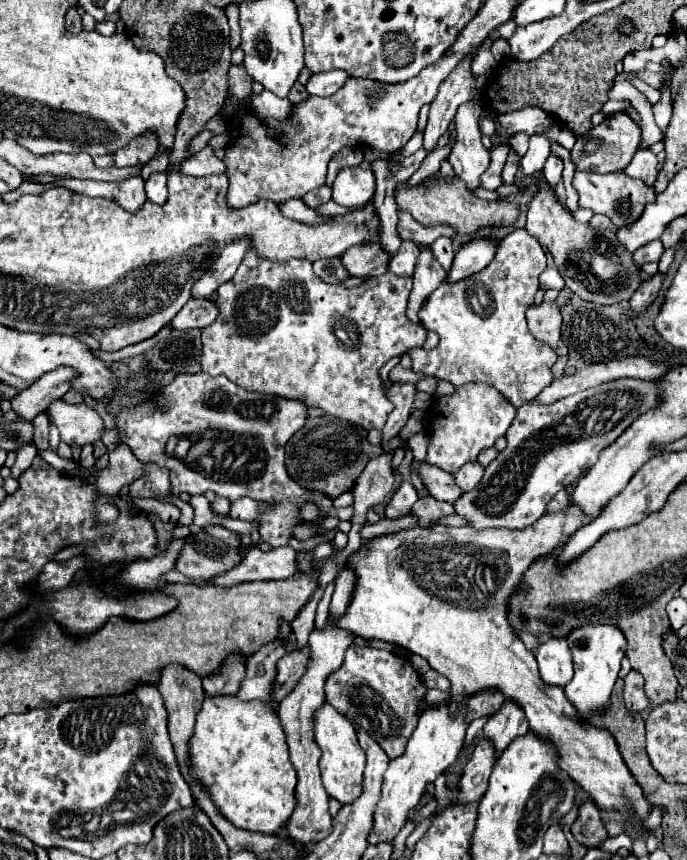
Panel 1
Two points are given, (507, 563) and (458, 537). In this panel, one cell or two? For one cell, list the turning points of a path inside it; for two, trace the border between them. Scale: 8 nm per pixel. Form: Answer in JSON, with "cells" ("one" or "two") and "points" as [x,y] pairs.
{"cells":"one","points":[[475,541]]}

